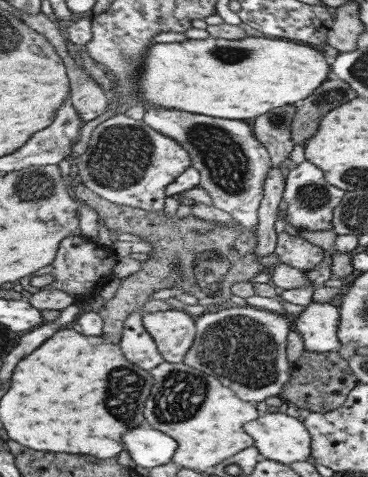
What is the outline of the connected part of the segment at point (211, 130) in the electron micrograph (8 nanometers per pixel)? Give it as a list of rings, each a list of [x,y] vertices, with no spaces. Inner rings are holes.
[[[160,106],[145,110],[143,120],[188,149],[192,166],[200,174],[197,186],[213,197],[214,206],[232,214],[248,230],[259,230],[259,208],[265,198],[266,178],[273,160],[269,148],[255,136],[250,121],[214,118]]]

